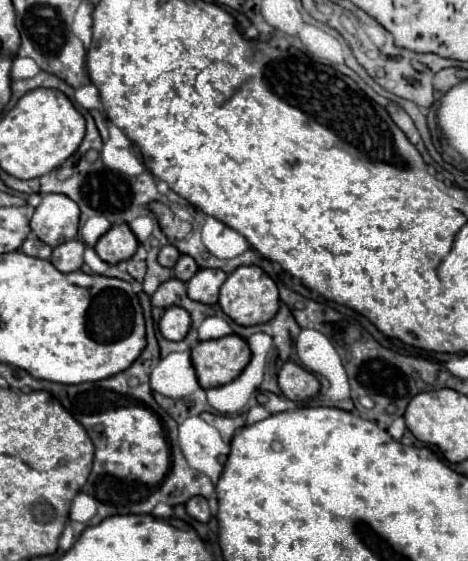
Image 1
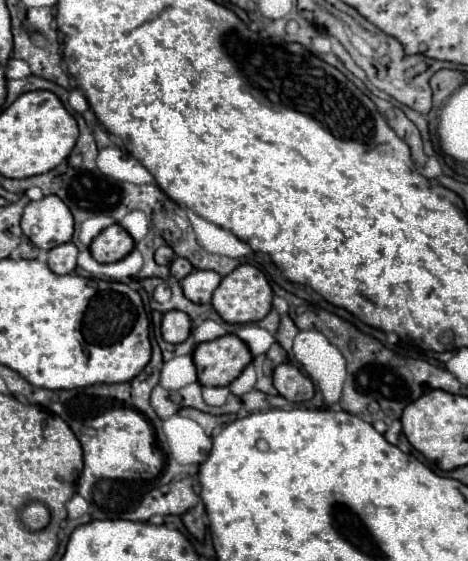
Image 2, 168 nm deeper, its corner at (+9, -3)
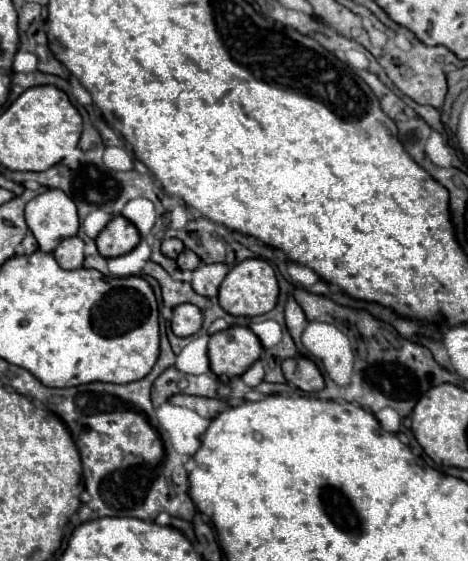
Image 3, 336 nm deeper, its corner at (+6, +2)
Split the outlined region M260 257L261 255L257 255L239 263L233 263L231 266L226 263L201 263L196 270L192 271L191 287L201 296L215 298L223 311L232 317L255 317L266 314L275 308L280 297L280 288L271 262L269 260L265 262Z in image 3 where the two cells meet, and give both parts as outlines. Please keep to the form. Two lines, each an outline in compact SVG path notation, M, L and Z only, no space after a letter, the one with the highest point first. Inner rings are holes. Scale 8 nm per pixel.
M257 255L257 257L231 264L229 272L219 286L218 297L216 298L218 305L227 315L255 317L266 314L275 308L280 297L280 288L277 277L275 277L276 272L274 272L269 260L265 262L260 257L261 255Z
M201 263L192 271L191 287L194 292L210 298L217 298L219 286L221 286L230 266L226 263L206 264Z

